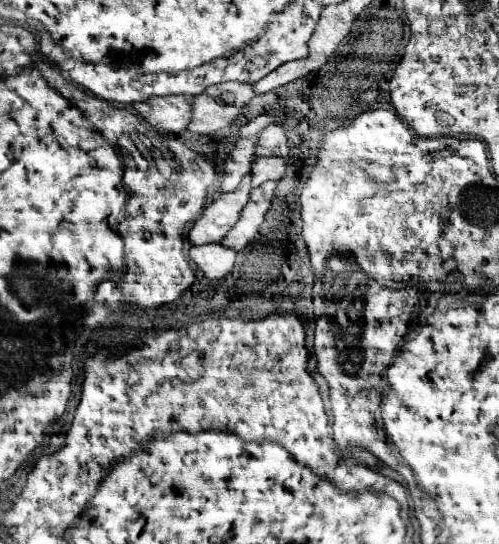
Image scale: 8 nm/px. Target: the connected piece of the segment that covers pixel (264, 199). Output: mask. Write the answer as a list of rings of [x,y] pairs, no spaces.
[[[267,181],[251,191],[251,197],[249,197],[247,205],[243,207],[239,221],[231,227],[227,237],[223,237],[221,245],[227,245],[235,251],[243,251],[255,239],[257,229],[263,223],[263,217],[271,205],[275,185],[277,185],[277,181]]]

